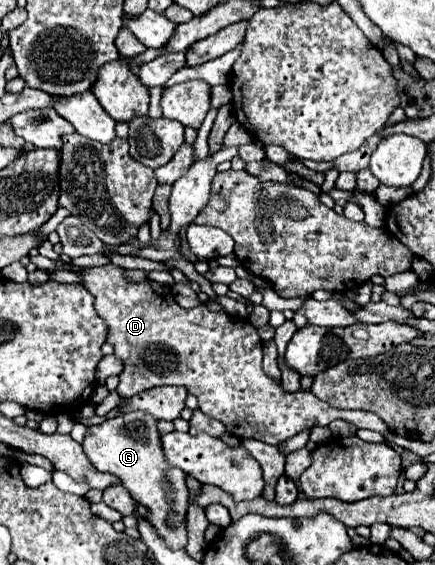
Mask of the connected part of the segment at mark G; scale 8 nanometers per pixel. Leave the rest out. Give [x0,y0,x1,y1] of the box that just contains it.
[84,411,188,549]

